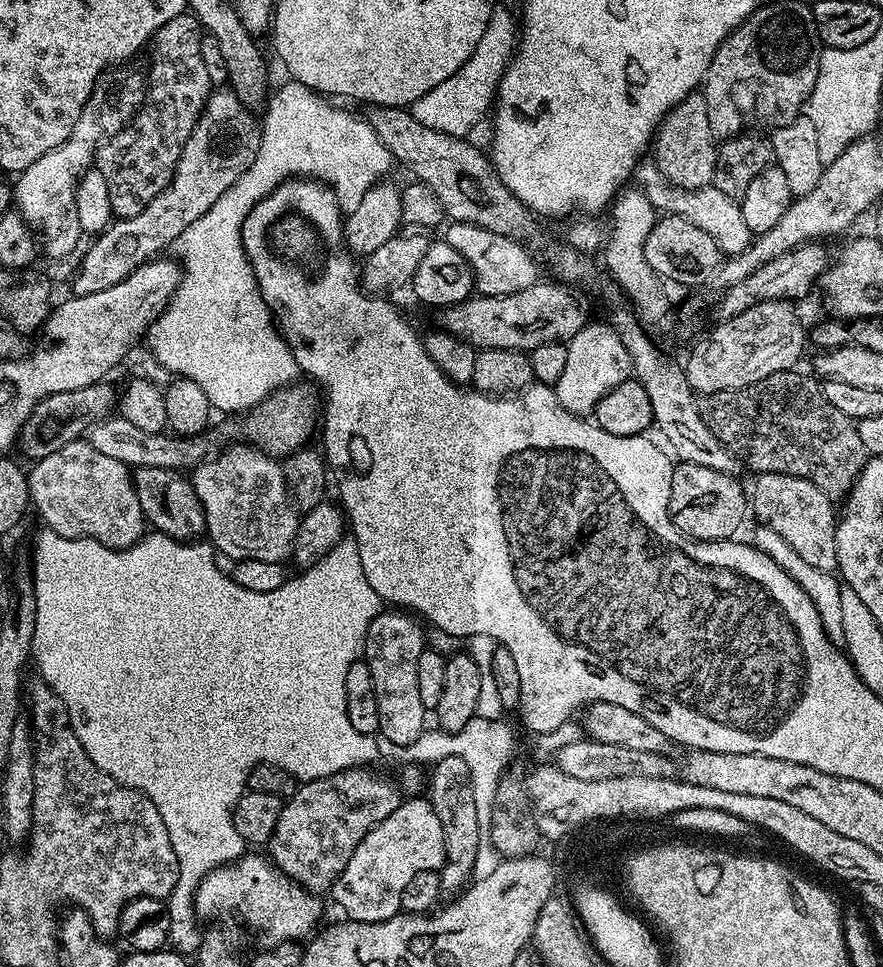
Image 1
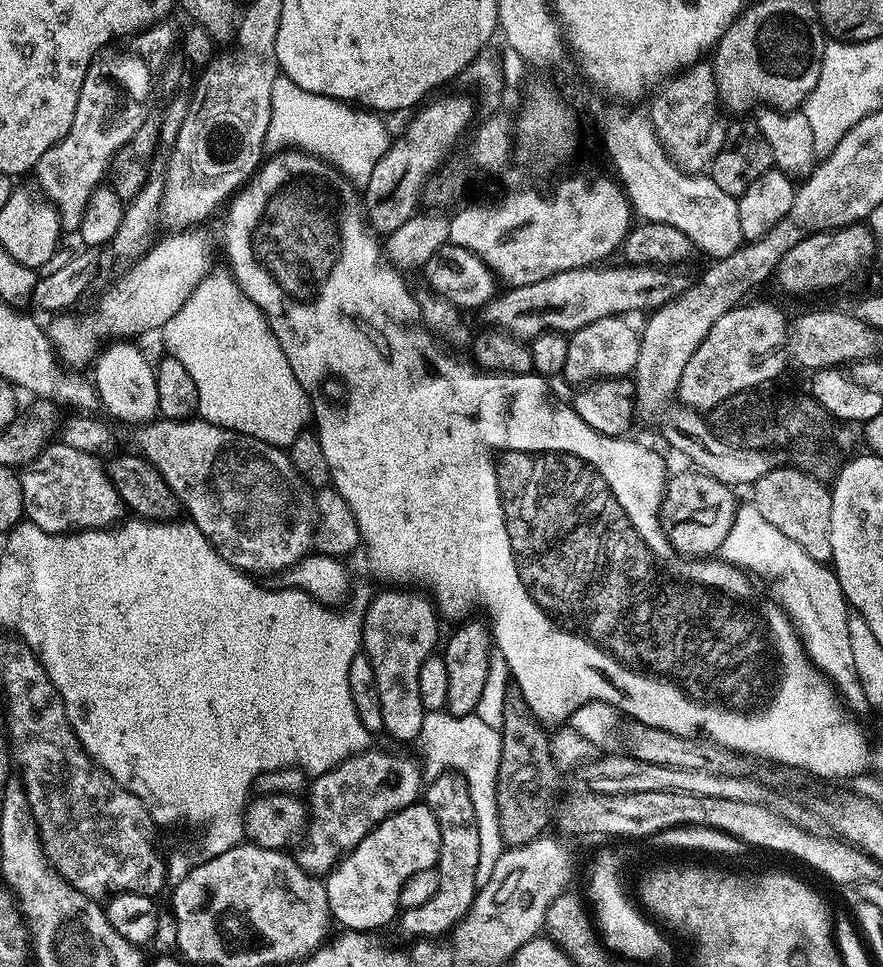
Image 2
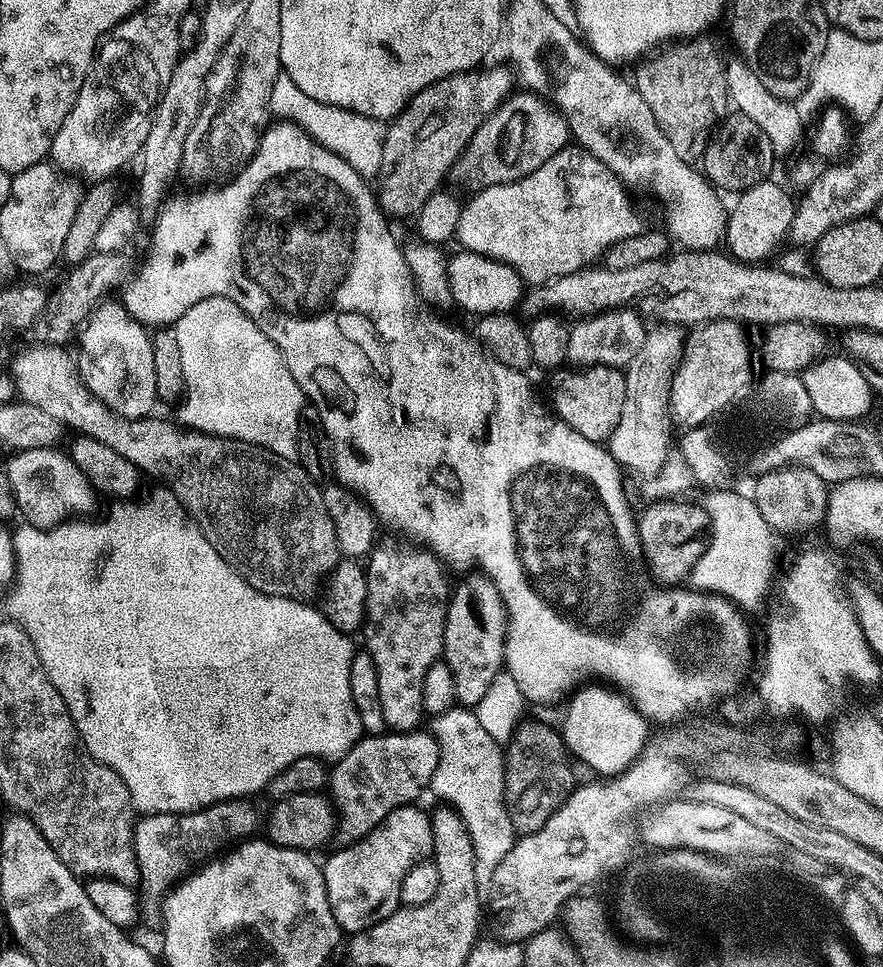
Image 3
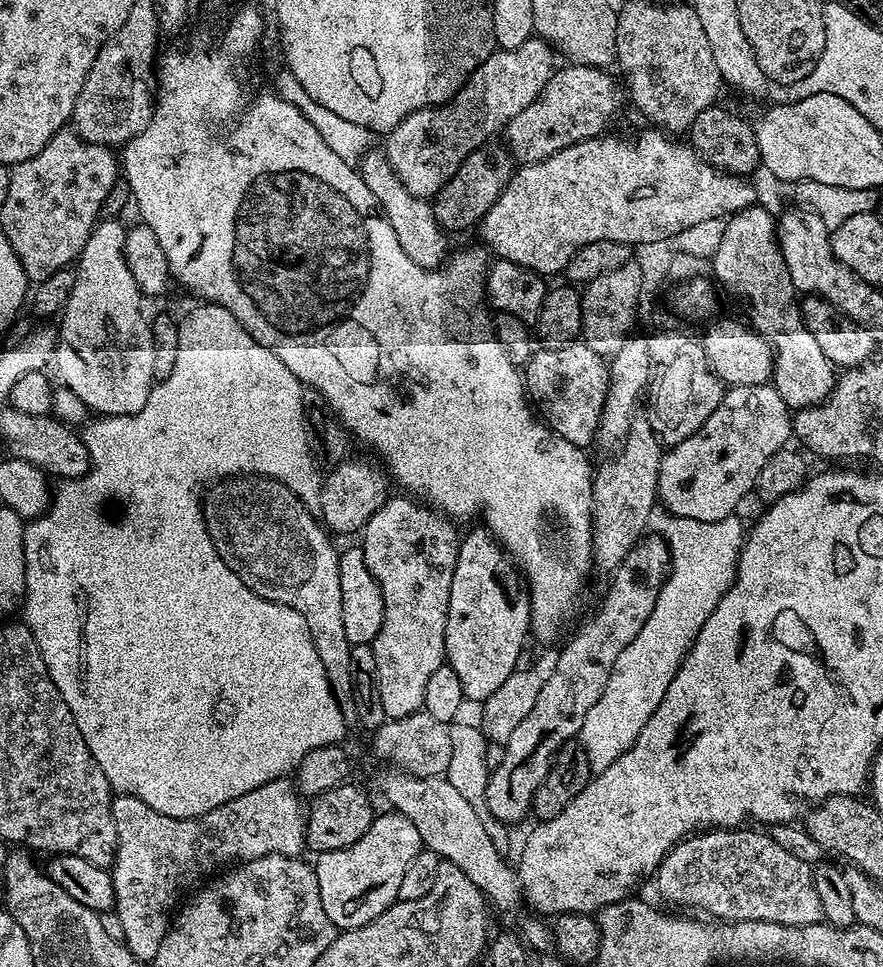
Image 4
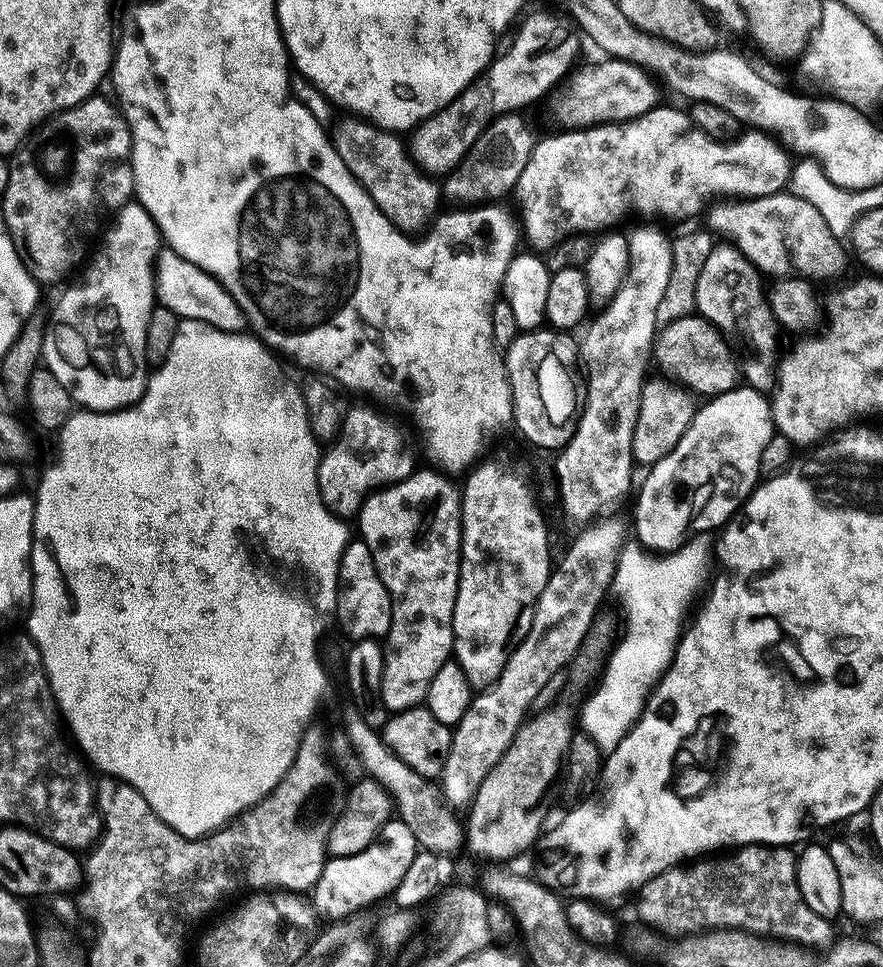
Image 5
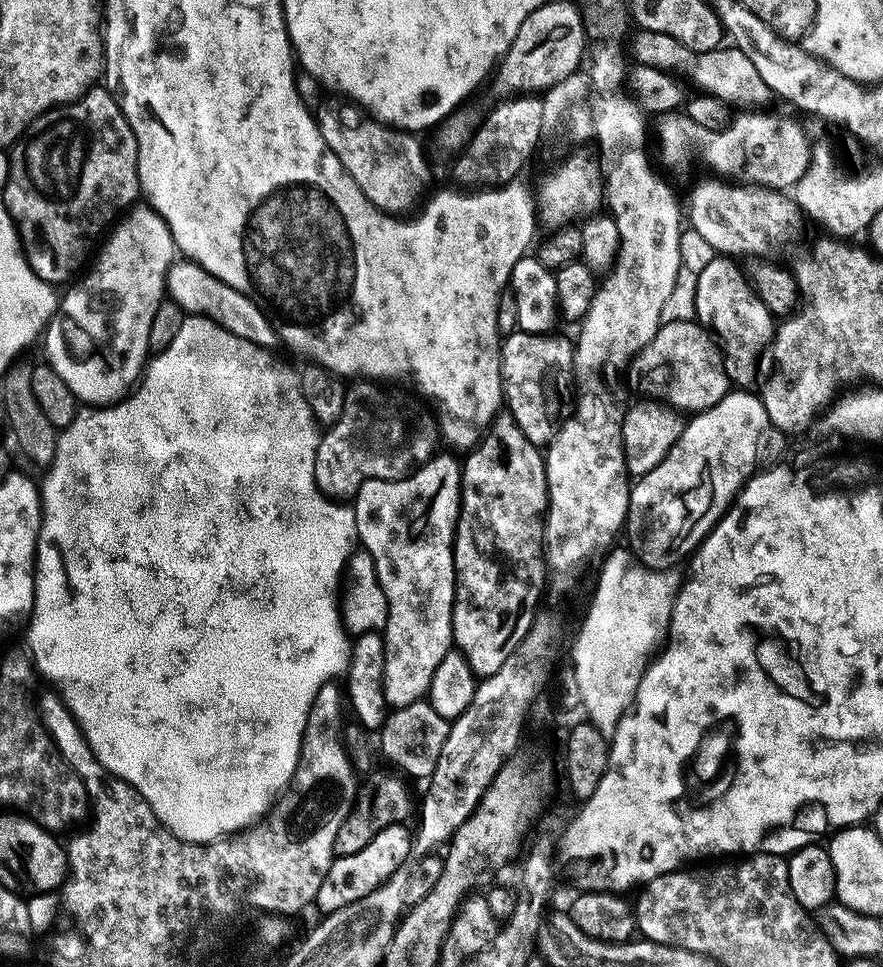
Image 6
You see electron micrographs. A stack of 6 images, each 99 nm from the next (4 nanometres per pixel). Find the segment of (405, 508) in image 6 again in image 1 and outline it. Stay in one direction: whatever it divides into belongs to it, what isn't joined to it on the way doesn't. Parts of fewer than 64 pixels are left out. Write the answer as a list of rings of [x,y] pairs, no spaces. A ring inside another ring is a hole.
[[[404,610],[380,611],[366,630],[362,653],[362,658],[370,666],[370,674],[374,674],[374,694],[378,698],[379,733],[403,746],[414,742],[426,729],[424,723],[426,709],[422,706],[422,698],[418,694],[418,654],[422,654],[426,647],[426,632],[424,636],[419,623],[421,624],[421,621],[415,615]]]

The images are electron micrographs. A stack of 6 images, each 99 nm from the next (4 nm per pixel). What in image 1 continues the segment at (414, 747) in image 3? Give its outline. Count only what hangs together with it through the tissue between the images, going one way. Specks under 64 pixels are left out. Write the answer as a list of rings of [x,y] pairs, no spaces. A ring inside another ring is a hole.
[[[357,766],[326,778],[305,780],[293,796],[283,801],[278,826],[274,826],[274,834],[266,845],[266,856],[277,870],[308,892],[331,893],[342,870],[346,870],[346,862],[358,850],[358,842],[378,822],[390,818],[402,803],[397,781],[387,780],[382,773],[372,770]]]

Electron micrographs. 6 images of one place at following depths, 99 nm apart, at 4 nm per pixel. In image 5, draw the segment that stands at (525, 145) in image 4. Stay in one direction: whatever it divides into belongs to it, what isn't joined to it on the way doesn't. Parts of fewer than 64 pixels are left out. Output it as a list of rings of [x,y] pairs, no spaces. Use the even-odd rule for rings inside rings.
[[[611,58],[601,60],[601,64],[577,67],[551,93],[547,101],[548,112],[553,122],[560,124],[556,126],[564,130],[579,130],[595,128],[598,124],[623,124],[625,120],[636,120],[657,107],[656,86],[647,71],[629,61]]]

